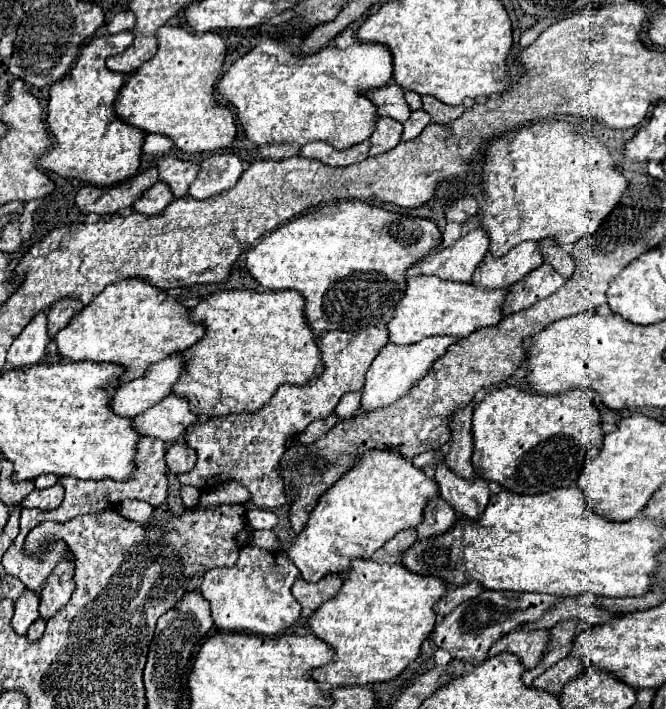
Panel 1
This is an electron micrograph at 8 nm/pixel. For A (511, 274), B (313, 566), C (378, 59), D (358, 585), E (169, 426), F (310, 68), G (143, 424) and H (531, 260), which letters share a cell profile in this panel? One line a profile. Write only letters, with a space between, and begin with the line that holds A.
A H
B
C F
D
E G

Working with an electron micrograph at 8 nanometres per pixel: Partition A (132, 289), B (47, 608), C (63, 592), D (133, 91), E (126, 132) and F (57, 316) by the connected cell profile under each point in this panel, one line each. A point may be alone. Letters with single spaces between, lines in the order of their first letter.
A
B C
D
E
F

